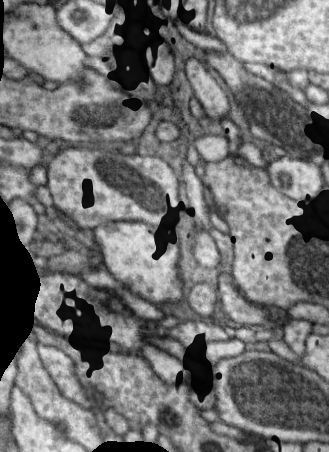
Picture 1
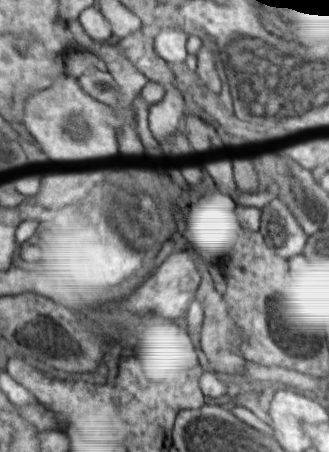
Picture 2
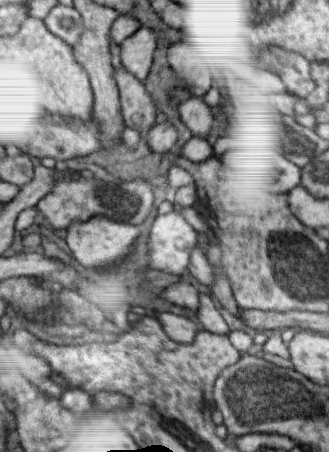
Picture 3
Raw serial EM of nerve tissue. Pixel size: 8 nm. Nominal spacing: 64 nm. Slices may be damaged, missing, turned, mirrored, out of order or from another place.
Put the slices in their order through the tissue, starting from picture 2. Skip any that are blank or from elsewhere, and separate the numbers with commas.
2, 3, 1

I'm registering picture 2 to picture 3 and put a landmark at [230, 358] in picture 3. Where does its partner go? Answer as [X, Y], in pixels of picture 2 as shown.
[194, 400]

